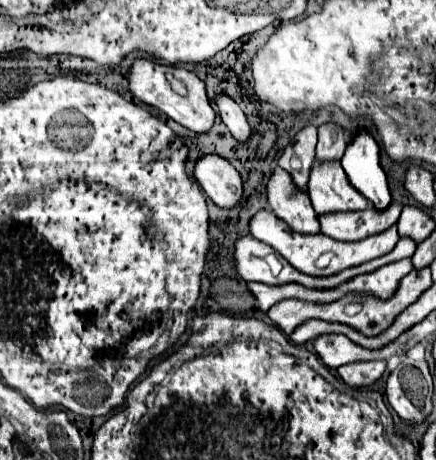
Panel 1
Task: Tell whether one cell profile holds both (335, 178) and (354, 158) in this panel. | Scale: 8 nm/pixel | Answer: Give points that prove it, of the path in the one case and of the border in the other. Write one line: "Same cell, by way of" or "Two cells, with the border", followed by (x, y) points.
Two cells, with the border (341, 161), (342, 168), (348, 177), (348, 182), (370, 202), (371, 207)

